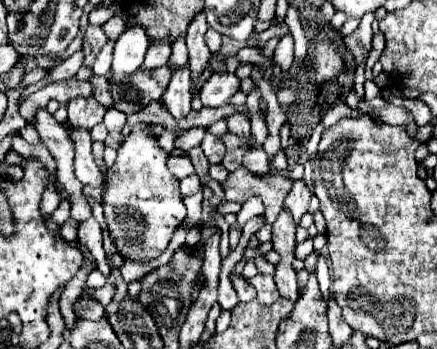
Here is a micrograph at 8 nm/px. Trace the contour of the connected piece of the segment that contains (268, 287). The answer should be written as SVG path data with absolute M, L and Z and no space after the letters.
M256 275L252 279L248 279L250 285L254 285L254 289L258 291L258 301L262 305L272 305L274 301L280 299L280 295L276 293L276 285L274 285L274 279L270 275Z

